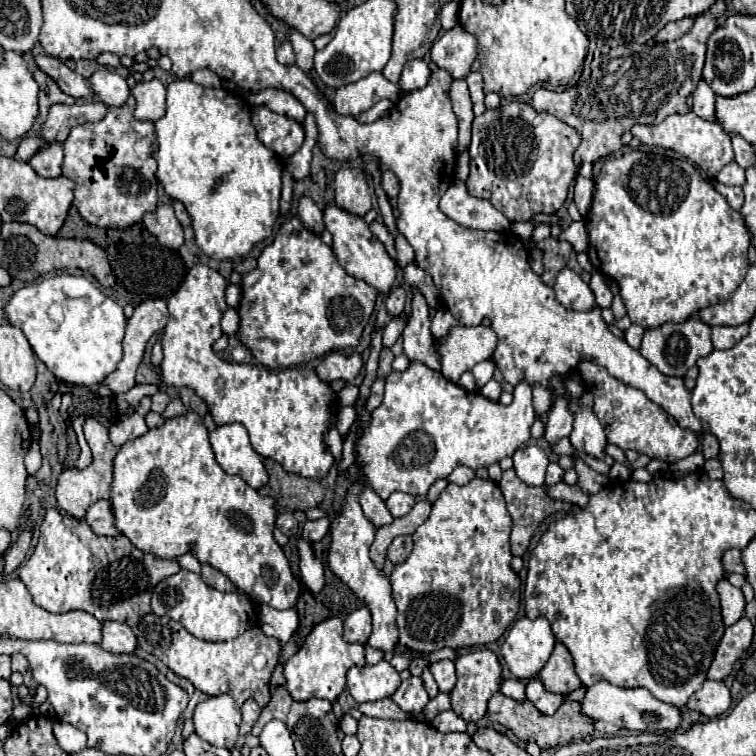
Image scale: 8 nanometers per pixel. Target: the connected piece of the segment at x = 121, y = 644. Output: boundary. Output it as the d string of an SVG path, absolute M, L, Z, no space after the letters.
M104 621L102 625L102 643L100 647L110 653L134 653L136 649L136 635L134 631L118 621Z

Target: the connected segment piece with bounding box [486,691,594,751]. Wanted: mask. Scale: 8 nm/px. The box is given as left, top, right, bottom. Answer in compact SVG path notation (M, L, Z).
M500 691L494 693L488 701L488 711L486 711L488 719L494 721L494 723L500 723L508 729L512 729L512 733L522 739L522 741L534 741L540 749L552 749L552 747L558 747L558 745L564 745L564 743L570 743L574 739L580 739L580 737L586 737L594 731L594 721L590 717L584 717L580 713L580 703L578 701L566 701L562 703L562 707L554 713L554 715L544 715L540 713L530 701L516 701L512 697L506 697L502 695Z

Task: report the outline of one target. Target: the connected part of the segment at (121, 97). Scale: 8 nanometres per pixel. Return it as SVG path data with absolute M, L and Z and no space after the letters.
M112 69L96 71L90 77L90 85L92 85L94 93L100 97L100 101L106 103L106 105L120 107L130 97L130 87L128 87L126 79L120 73L112 71Z

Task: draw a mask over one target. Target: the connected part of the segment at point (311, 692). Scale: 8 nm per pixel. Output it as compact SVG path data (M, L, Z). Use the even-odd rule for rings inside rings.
M330 617L318 623L312 633L306 637L304 645L296 655L292 655L284 665L284 687L292 695L294 701L308 701L312 697L336 701L346 687L346 673L354 665L366 665L364 659L364 645L360 643L346 643L342 639L342 625L340 617Z

